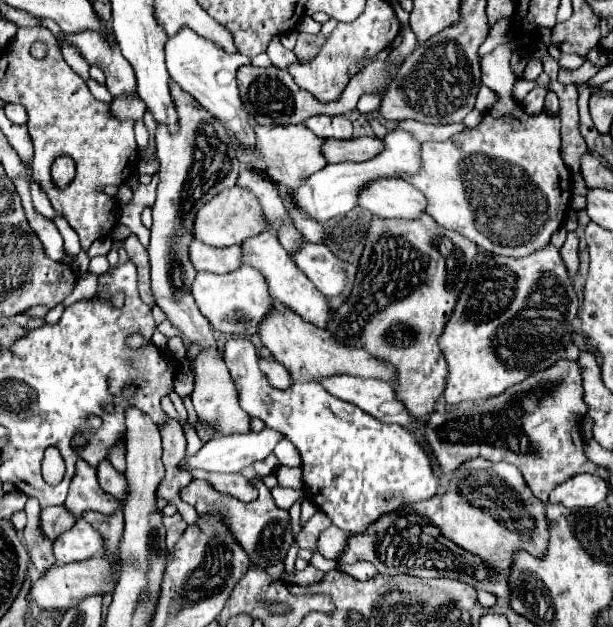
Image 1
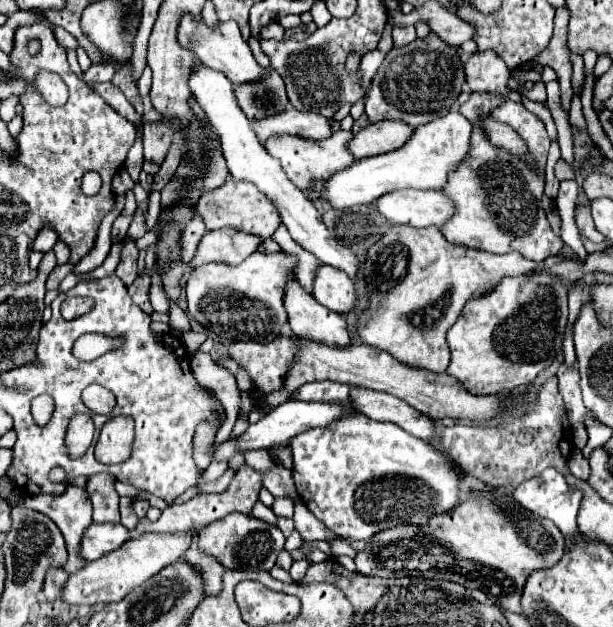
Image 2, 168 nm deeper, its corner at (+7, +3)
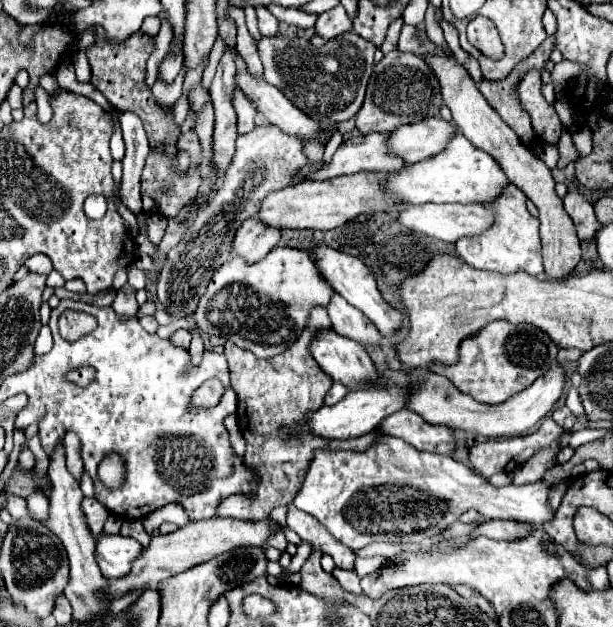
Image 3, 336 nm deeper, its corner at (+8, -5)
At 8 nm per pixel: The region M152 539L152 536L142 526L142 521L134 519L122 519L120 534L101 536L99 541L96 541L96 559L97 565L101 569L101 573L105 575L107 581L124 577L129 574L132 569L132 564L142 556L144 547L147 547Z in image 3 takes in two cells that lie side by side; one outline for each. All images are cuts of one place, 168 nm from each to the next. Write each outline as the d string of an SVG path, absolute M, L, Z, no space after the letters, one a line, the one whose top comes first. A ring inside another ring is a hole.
M122 519L121 531L122 536L134 538L147 547L152 539L152 536L142 526L142 521L134 519Z
M103 533L101 539L96 541L97 565L99 565L101 573L105 575L107 581L113 581L129 574L132 569L132 564L142 556L142 553L144 553L142 544L137 542L134 538L122 536L121 533L116 535Z

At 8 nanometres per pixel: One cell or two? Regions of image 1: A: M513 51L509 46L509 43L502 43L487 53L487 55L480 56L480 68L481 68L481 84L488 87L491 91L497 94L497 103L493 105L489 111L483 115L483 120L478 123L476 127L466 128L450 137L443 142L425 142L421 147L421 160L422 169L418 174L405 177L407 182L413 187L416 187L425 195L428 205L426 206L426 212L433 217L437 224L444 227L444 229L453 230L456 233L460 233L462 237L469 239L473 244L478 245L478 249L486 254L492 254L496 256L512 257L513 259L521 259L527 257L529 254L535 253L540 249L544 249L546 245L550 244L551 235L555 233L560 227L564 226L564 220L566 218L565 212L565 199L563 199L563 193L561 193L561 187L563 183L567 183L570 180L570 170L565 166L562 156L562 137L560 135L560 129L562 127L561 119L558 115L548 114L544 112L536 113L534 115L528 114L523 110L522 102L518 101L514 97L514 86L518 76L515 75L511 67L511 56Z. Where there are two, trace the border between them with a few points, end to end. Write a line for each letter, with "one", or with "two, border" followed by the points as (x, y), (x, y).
A: one

